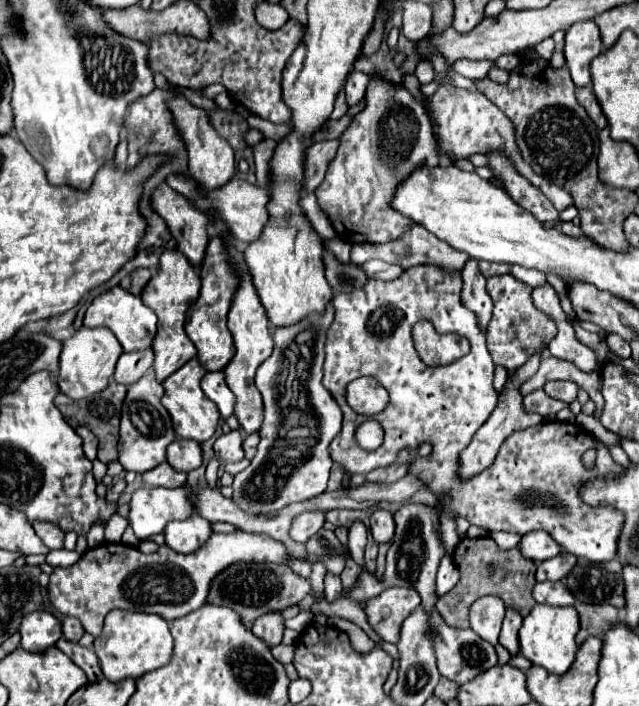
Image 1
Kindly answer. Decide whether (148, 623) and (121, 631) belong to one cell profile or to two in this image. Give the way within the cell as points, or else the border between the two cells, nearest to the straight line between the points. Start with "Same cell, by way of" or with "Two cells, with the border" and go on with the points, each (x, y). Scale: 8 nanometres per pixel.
Same cell, by way of (135, 627)

